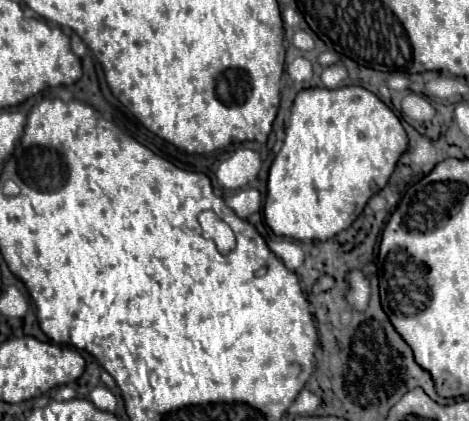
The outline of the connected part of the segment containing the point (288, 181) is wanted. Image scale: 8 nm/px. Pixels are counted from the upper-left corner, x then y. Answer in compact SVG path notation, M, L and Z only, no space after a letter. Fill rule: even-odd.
M360 85L300 91L284 145L268 175L264 203L268 227L294 241L326 241L338 235L356 221L368 199L386 187L406 149L408 137L398 115L372 91Z

